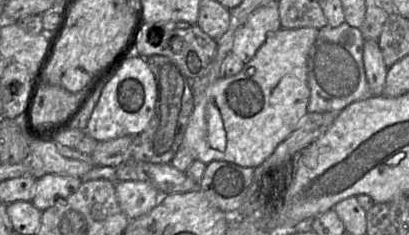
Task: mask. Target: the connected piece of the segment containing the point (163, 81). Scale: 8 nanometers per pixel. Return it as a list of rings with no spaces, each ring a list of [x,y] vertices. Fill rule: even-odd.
[[[161,55],[145,59],[157,83],[157,102],[148,126],[141,133],[133,136],[131,158],[154,164],[171,163],[182,144],[194,108],[194,96],[188,84],[188,77],[175,62]]]

